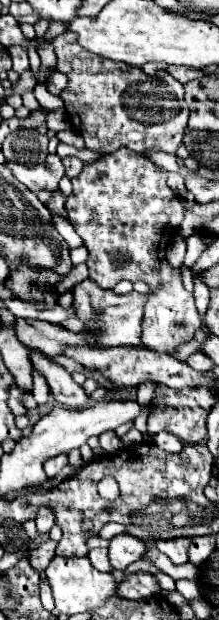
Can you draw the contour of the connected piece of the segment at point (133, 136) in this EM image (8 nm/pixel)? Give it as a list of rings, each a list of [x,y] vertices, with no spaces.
[[[64,32],[52,40],[58,56],[58,70],[68,74],[68,86],[60,94],[72,126],[82,134],[86,148],[108,154],[126,146],[136,152],[176,152],[188,124],[188,106],[184,102],[184,86],[174,80],[174,92],[144,94],[138,80],[140,68],[126,66],[110,58],[94,56],[78,46],[74,34]]]

